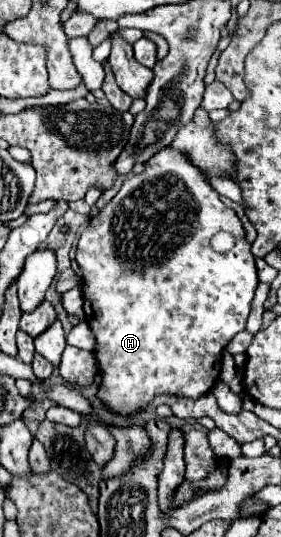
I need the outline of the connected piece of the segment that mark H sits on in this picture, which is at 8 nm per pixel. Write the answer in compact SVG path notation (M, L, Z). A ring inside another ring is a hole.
M165 147L157 155L153 155L145 171L141 175L131 175L129 179L123 181L119 193L107 203L89 223L89 227L81 233L79 245L77 245L77 263L83 271L83 297L85 297L85 319L95 335L95 359L99 367L99 391L97 397L107 405L113 413L123 415L123 417L135 417L137 413L145 411L147 405L157 397L157 395L177 395L177 397L187 397L187 399L197 399L213 389L213 385L219 381L221 373L221 351L225 345L231 341L235 333L245 329L247 315L249 315L249 305L255 295L255 287L259 285L257 279L257 269L255 269L255 257L251 253L251 245L245 239L243 225L237 217L237 213L231 207L225 207L213 191L213 187L207 183L203 173L189 163L189 159L173 149Z

